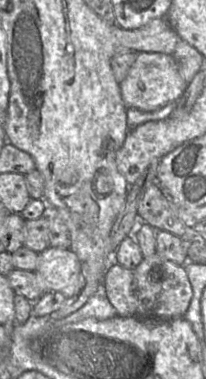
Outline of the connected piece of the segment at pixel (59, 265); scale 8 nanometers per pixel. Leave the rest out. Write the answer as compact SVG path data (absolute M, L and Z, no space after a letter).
M48 247L39 254L35 271L45 292L57 291L69 298L79 294L85 285L81 263L70 248Z

